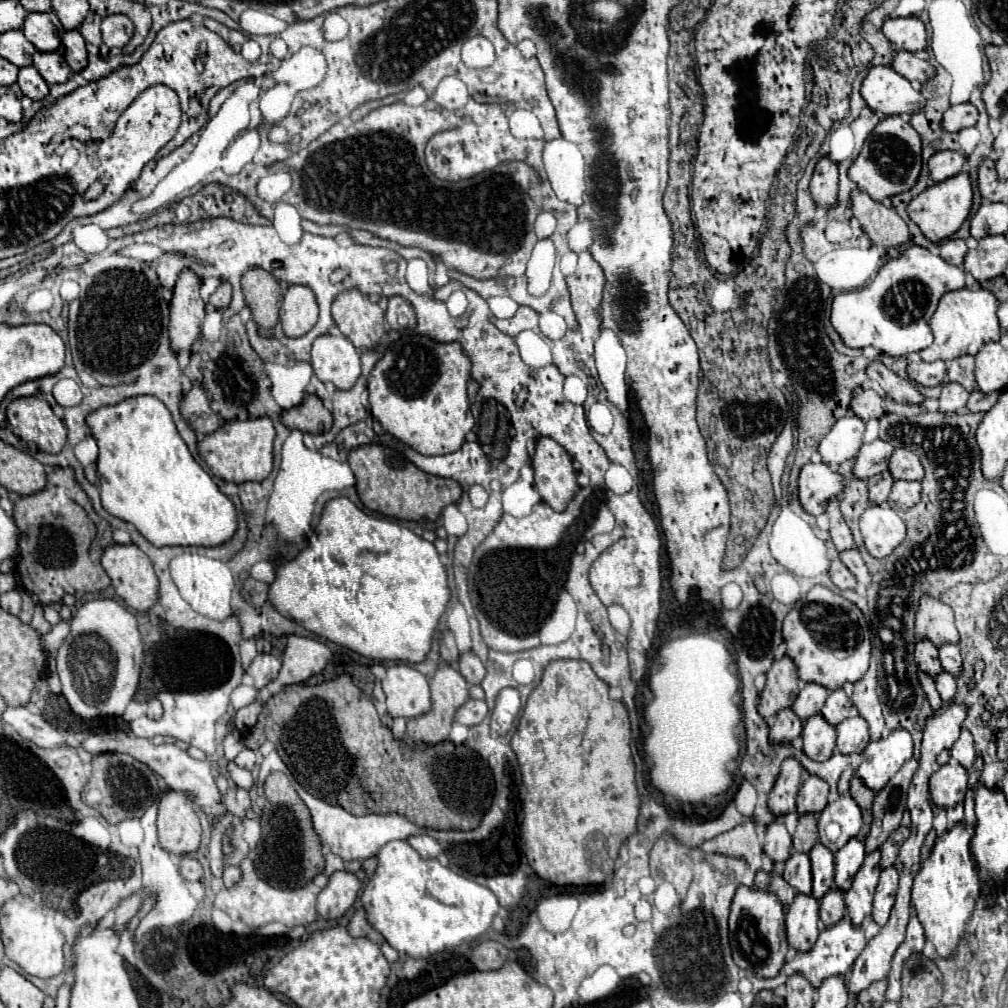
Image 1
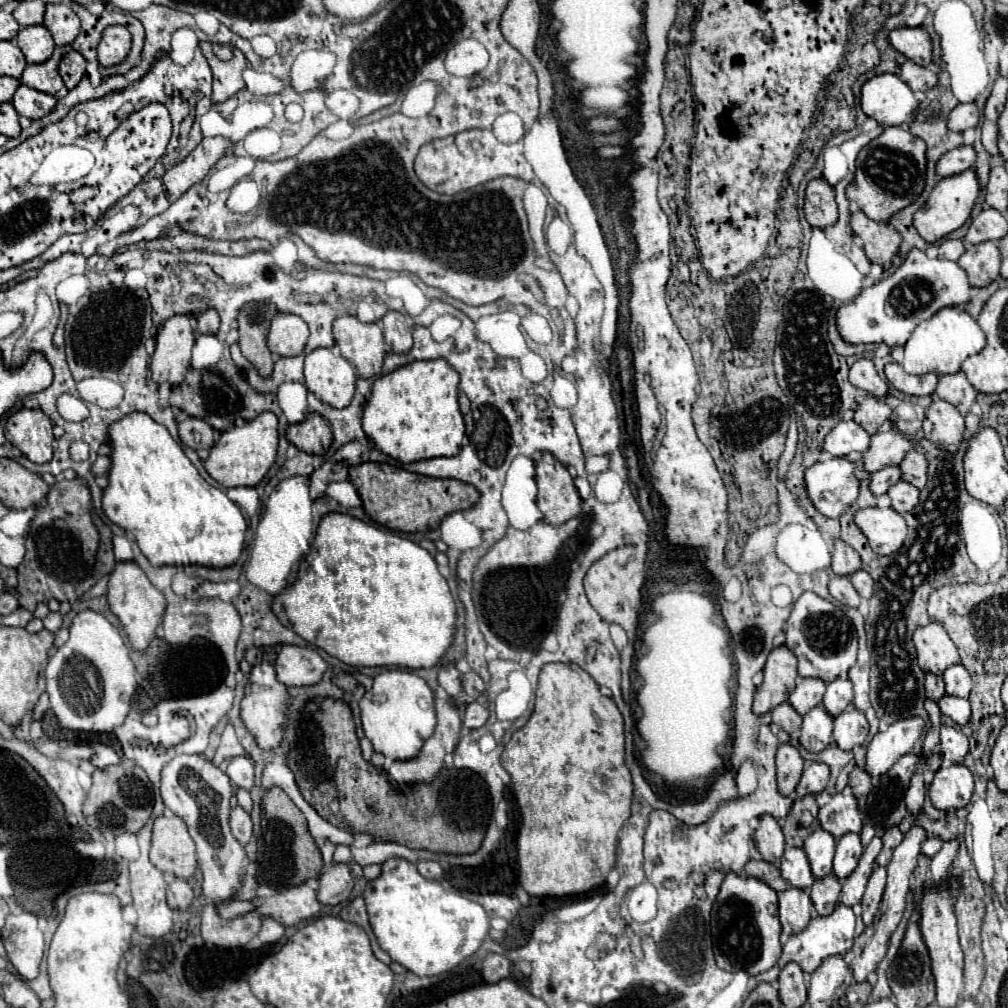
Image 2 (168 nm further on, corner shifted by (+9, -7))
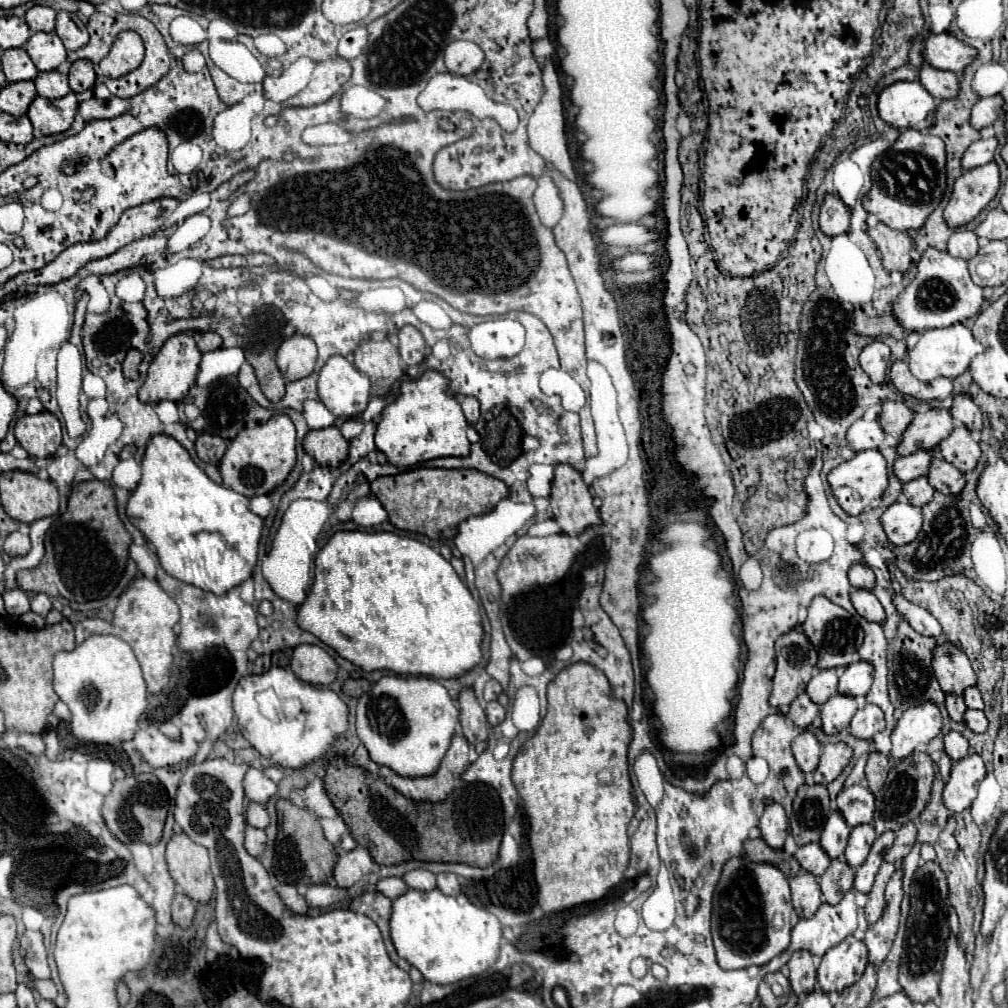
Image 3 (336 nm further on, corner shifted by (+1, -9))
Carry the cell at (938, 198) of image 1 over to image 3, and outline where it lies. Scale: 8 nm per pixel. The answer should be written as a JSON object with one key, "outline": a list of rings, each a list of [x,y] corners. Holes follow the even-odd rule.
{"outline":[[[995,162],[963,172],[953,186],[943,218],[949,228],[959,228],[977,218],[977,214],[995,198],[999,190],[999,168]]]}

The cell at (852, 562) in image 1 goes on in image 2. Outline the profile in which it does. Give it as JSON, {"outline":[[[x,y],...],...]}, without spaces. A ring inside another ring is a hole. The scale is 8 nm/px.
{"outline":[[[859,570],[859,572],[851,574],[849,580],[855,586],[855,590],[861,594],[861,598],[871,598],[875,594],[875,582],[865,570]]]}

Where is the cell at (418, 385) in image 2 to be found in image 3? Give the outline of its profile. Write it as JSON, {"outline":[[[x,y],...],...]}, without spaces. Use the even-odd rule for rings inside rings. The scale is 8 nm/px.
{"outline":[[[427,368],[419,378],[401,382],[397,400],[385,406],[375,430],[375,446],[393,466],[415,466],[441,456],[467,456],[467,428],[461,404],[449,392],[449,378]]]}

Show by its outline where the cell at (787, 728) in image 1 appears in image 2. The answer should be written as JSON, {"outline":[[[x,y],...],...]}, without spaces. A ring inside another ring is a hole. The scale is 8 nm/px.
{"outline":[[[783,702],[777,708],[773,708],[771,714],[773,714],[773,724],[779,726],[779,728],[783,728],[787,734],[791,734],[791,732],[795,732],[795,730],[801,728],[803,718],[795,712],[795,708],[791,708],[789,702]]]}

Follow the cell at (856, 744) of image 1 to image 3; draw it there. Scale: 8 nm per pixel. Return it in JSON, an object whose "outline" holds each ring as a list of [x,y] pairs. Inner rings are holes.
{"outline":[[[863,704],[855,712],[849,724],[849,732],[859,740],[871,740],[883,728],[885,728],[885,718],[883,718],[881,708],[875,704]]]}

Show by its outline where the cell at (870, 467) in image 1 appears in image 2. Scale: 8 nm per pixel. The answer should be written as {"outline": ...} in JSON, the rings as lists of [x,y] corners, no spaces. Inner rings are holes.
{"outline":[[[897,428],[887,432],[877,432],[871,436],[871,448],[863,452],[863,462],[867,472],[877,472],[885,466],[897,466],[913,450],[911,440]]]}

